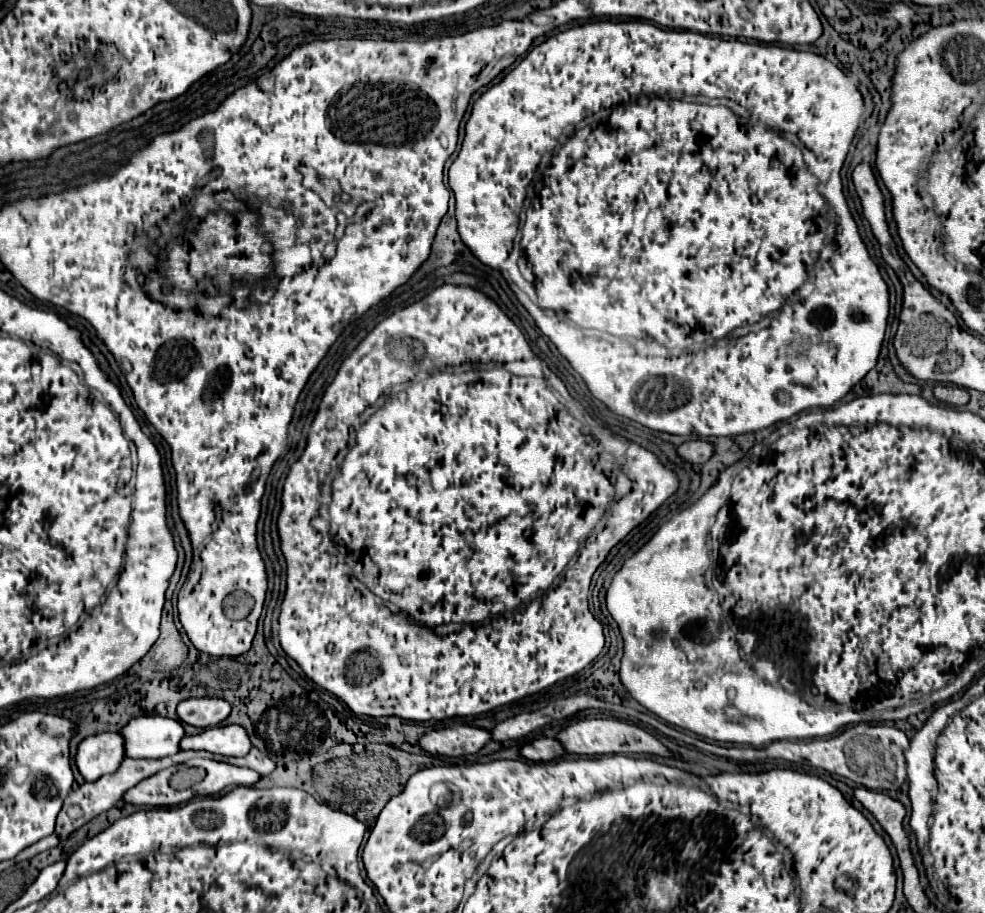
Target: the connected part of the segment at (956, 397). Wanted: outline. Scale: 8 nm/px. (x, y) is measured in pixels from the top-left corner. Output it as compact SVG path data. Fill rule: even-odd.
M937 384L933 388L935 396L947 404L953 404L953 406L965 406L969 402L969 392L963 390L963 388L957 388L957 386L941 386Z

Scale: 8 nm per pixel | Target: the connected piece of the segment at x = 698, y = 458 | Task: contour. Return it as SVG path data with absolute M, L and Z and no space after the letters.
M689 440L677 448L677 454L689 464L705 464L713 454L713 446L703 440Z

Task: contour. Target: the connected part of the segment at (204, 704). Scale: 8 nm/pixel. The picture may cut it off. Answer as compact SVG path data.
M189 698L177 706L177 714L183 724L213 728L231 714L231 706L223 698Z

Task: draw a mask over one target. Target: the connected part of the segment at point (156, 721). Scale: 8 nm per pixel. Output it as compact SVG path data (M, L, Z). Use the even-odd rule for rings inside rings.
M165 716L133 718L123 730L127 758L165 758L177 754L185 728L179 720Z

